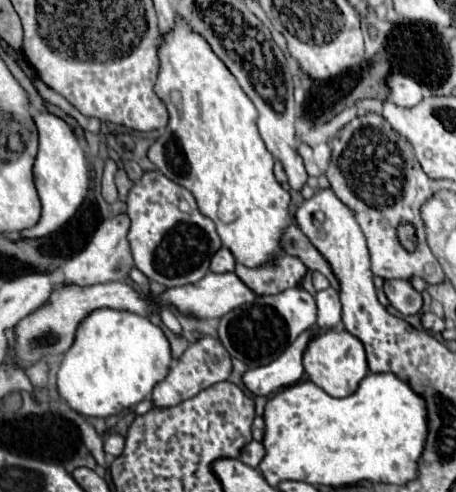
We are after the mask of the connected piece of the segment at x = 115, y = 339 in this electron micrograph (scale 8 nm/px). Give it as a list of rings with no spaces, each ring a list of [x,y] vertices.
[[[98,309],[84,319],[74,345],[64,353],[58,369],[58,393],[84,417],[110,417],[148,397],[156,383],[166,377],[168,367],[168,339],[148,317]]]

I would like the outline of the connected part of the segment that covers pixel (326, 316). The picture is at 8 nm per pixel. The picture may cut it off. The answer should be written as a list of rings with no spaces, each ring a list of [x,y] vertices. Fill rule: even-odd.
[[[332,287],[316,293],[318,301],[318,327],[336,329],[342,323],[342,315],[336,313],[336,291]],[[322,299],[322,303],[320,303]]]

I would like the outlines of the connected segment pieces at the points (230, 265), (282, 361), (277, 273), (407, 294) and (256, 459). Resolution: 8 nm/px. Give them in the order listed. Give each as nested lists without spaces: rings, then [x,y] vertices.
[[[222,247],[222,249],[212,257],[210,271],[214,271],[214,273],[228,273],[228,271],[234,271],[234,265],[236,265],[236,261],[234,261],[232,253],[230,253],[226,247]]]
[[[318,329],[304,331],[278,359],[244,373],[244,377],[242,377],[244,385],[254,395],[268,397],[276,391],[282,391],[286,387],[298,383],[304,377],[304,363],[302,363],[304,351],[316,333],[318,333]]]
[[[284,255],[276,263],[258,269],[248,269],[238,263],[234,273],[242,279],[242,283],[246,283],[246,287],[250,287],[250,291],[254,291],[254,295],[260,297],[276,295],[286,291],[288,287],[294,287],[304,277],[306,265],[298,257]]]
[[[390,279],[384,283],[384,293],[394,309],[402,315],[416,315],[422,309],[422,293],[418,293],[404,279]]]
[[[252,441],[250,445],[246,445],[244,449],[242,449],[242,461],[246,463],[246,465],[250,465],[250,467],[258,467],[258,463],[262,461],[262,455],[264,455],[266,451],[264,451],[264,447],[262,447],[262,443],[258,443],[258,441]]]

